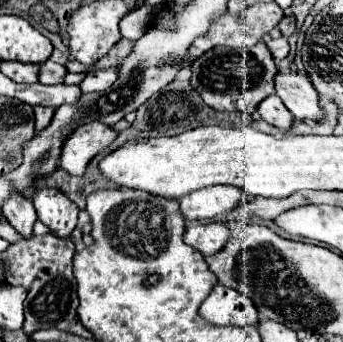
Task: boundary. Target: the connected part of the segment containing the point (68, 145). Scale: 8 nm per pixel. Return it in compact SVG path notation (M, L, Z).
M99 121L77 127L61 147L61 167L71 175L83 175L87 163L115 139L115 131Z

